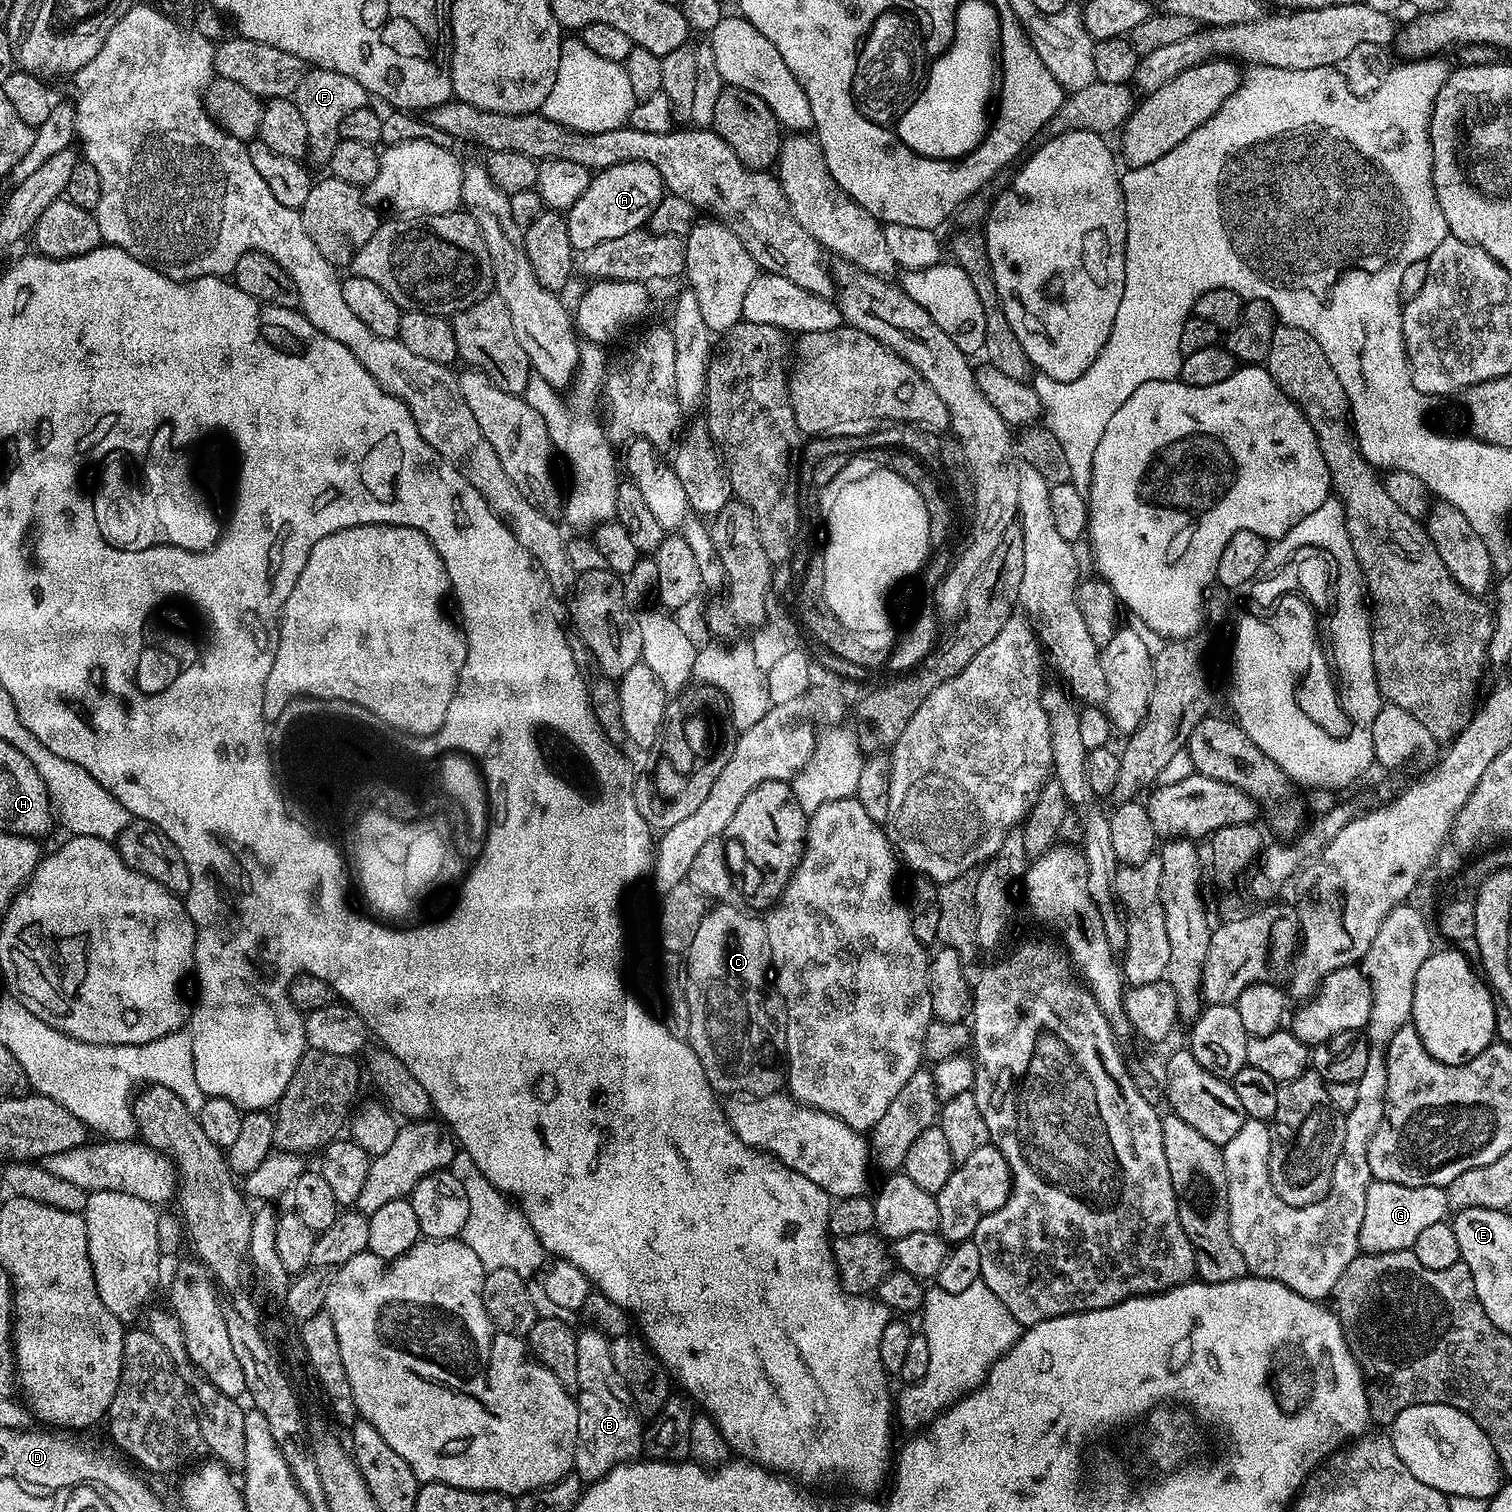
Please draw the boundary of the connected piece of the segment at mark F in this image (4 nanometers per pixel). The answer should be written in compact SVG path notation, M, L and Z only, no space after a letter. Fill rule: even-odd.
M309 67L302 82L298 82L294 99L306 122L307 159L328 166L336 144L342 139L340 135L342 118L354 108L365 107L370 97L361 84L354 82L354 78L346 78L346 74L338 74L325 68Z

